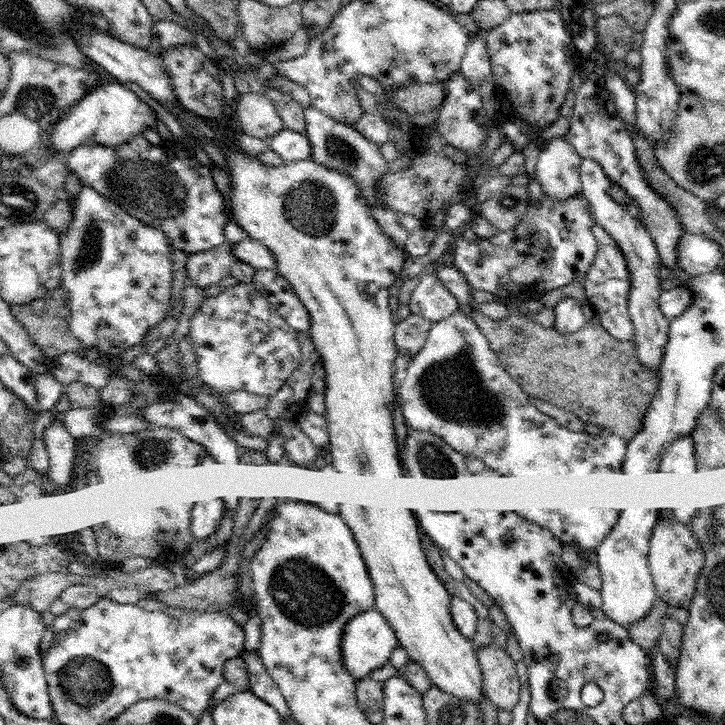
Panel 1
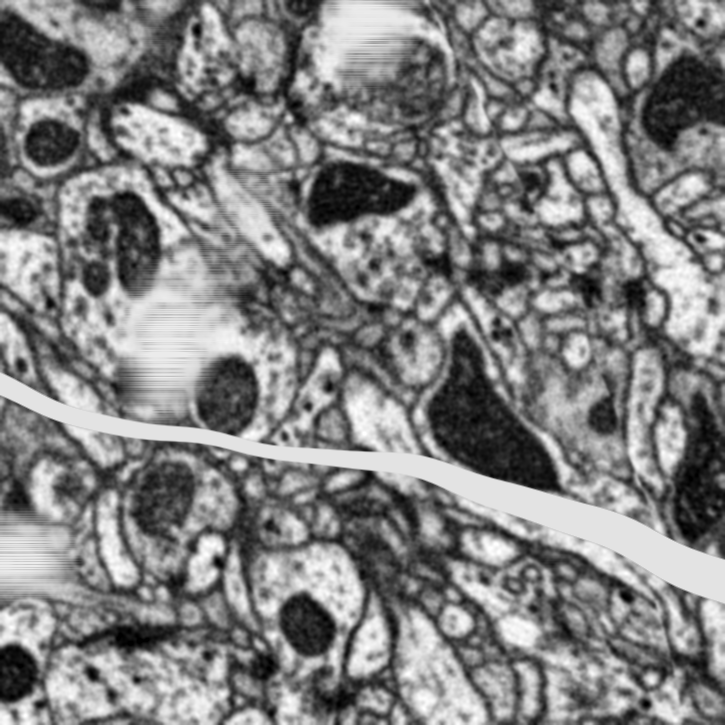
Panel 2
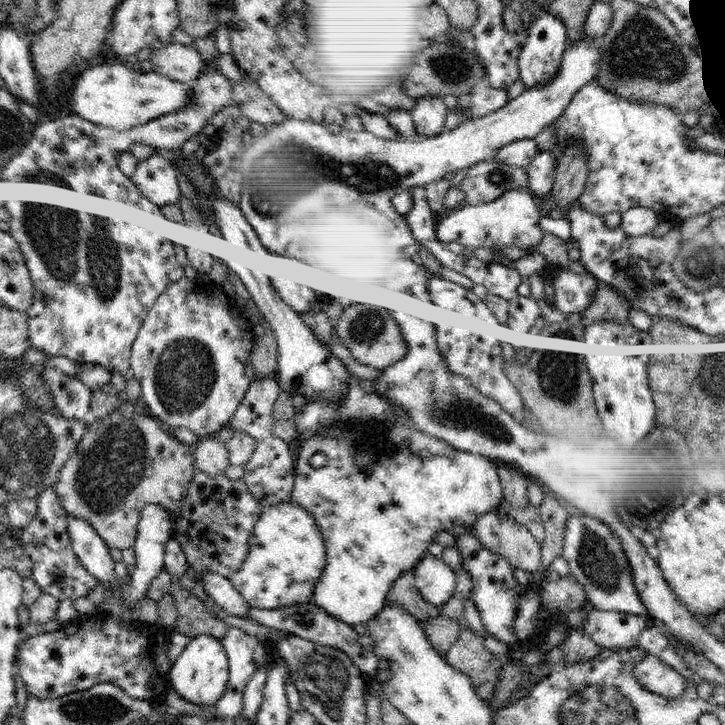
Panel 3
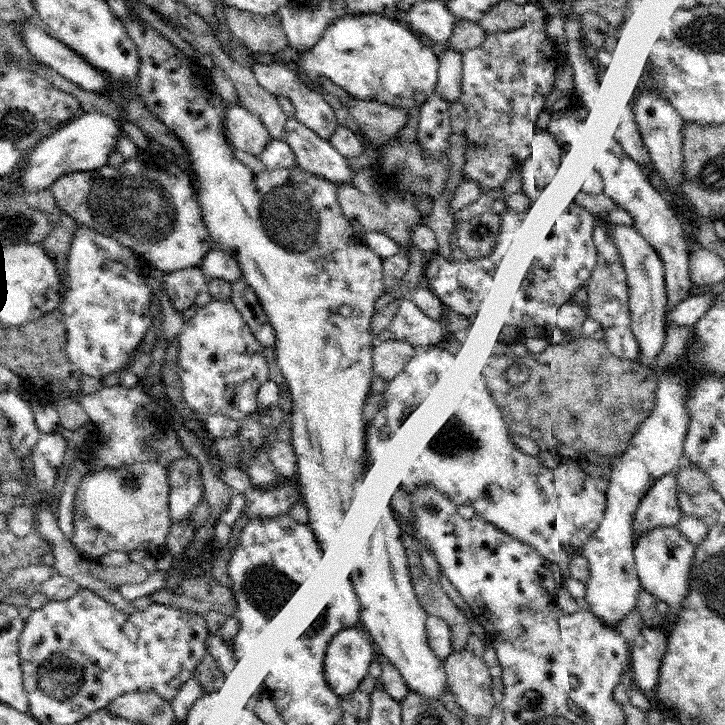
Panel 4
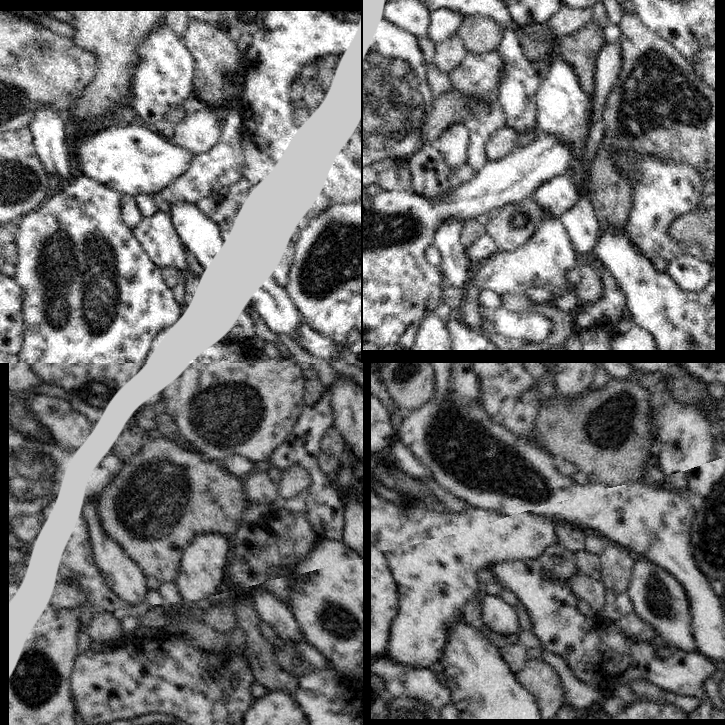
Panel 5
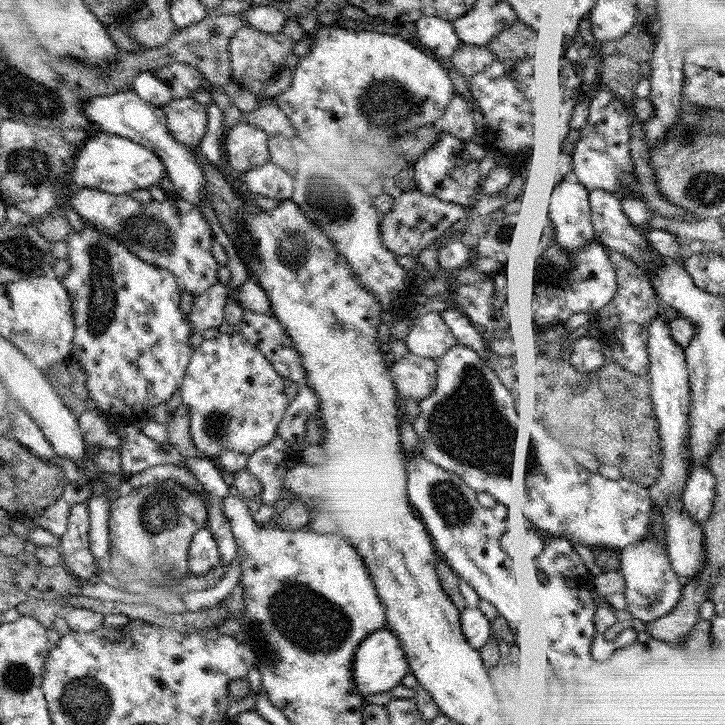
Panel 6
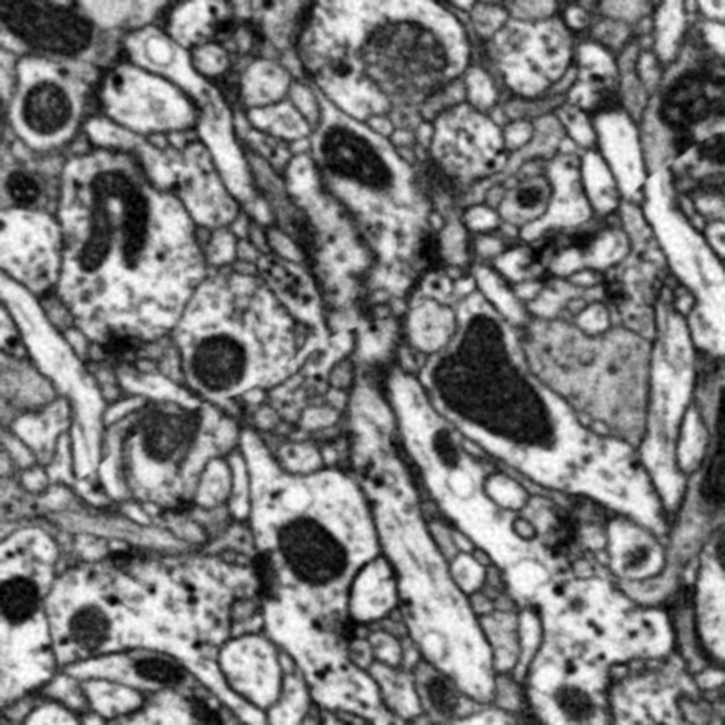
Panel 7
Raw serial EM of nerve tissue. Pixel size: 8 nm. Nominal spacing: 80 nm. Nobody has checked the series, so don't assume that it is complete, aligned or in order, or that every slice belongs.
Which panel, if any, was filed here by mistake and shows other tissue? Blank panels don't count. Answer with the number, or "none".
none

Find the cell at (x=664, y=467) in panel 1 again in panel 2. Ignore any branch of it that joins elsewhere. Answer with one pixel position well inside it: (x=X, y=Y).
(x=671, y=435)

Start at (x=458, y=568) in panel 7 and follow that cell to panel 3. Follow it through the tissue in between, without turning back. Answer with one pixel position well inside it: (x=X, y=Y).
(x=435, y=581)

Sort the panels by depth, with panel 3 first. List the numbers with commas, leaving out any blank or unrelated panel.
3, 5, 2, 7, 6, 1, 4

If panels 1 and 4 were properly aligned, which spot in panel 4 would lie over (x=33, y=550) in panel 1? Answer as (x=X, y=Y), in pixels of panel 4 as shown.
(x=17, y=538)

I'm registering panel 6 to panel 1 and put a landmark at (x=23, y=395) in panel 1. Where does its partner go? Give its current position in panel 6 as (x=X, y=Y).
(x=46, y=465)

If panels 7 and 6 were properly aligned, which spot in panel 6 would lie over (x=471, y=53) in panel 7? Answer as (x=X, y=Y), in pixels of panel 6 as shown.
(x=455, y=97)

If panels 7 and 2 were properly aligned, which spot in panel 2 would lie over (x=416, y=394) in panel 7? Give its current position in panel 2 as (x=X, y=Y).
(x=404, y=436)

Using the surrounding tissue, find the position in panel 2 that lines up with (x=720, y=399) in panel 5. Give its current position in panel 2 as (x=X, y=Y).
(x=705, y=371)

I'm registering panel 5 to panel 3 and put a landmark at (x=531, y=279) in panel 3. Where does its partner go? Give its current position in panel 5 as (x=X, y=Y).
(x=569, y=334)

